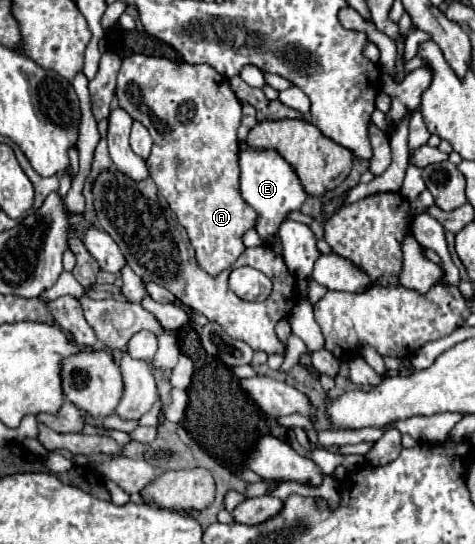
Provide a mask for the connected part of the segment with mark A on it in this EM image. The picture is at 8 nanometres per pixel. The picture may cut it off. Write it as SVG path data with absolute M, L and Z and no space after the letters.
M133 54L123 60L119 70L117 98L119 106L125 108L133 120L141 122L153 138L153 150L147 158L149 176L157 184L169 208L175 212L179 224L187 230L197 254L197 264L211 276L231 268L231 264L245 252L243 234L253 228L253 222L257 222L257 212L241 198L239 190L237 130L241 124L241 102L237 102L229 80L205 64L187 64L159 56Z

